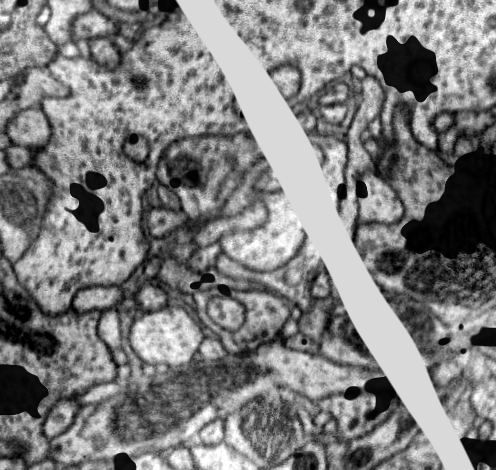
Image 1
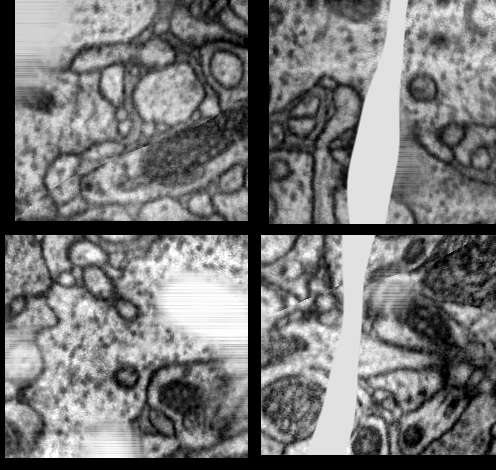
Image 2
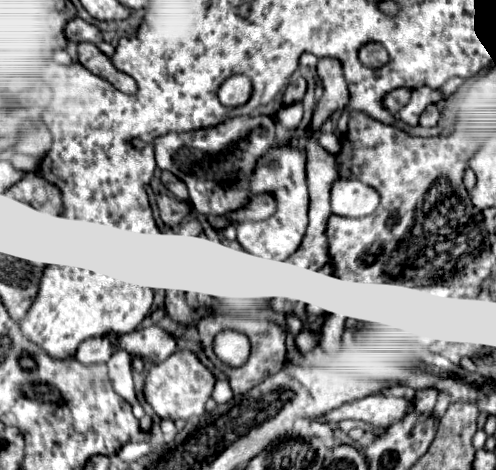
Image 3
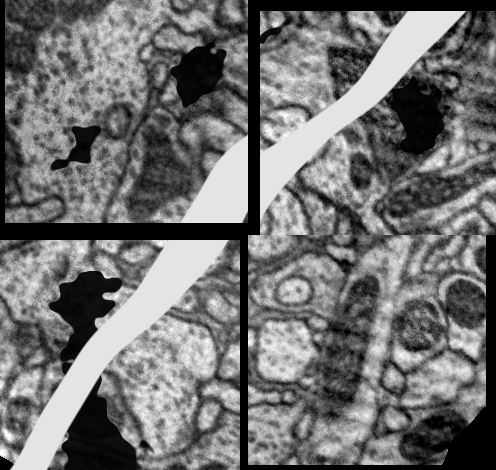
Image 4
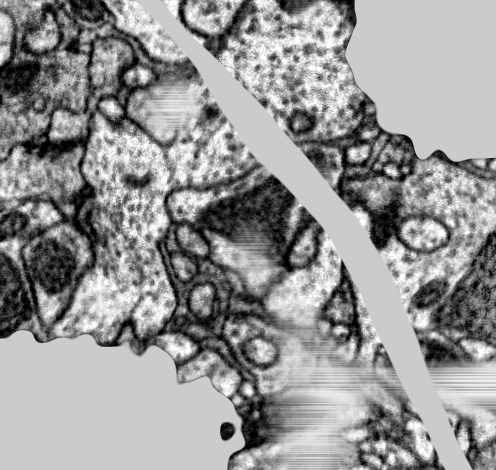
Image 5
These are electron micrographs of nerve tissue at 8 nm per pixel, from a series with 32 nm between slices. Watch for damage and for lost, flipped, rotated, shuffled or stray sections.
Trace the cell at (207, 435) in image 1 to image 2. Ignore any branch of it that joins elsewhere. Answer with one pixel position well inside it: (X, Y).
(233, 180)

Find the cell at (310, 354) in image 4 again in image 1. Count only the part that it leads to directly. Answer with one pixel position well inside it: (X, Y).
(167, 337)

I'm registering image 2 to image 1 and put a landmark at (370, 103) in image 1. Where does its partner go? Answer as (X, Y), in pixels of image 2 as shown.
(341, 114)

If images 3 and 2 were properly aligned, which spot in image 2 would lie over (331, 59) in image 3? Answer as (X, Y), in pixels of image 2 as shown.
(353, 84)

